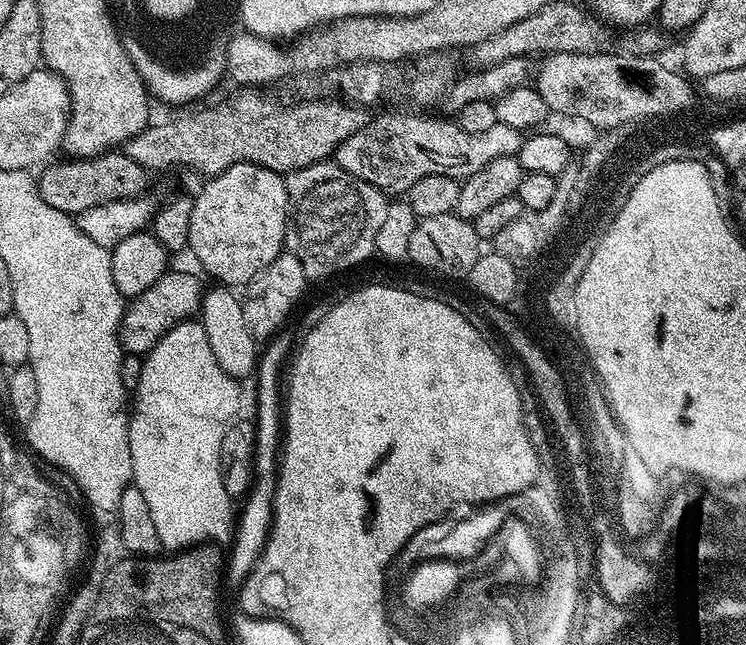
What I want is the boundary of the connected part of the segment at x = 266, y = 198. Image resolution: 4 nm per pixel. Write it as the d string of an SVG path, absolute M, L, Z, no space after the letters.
M235 164L205 184L192 201L187 251L221 285L247 286L285 251L288 195L284 176L257 164Z

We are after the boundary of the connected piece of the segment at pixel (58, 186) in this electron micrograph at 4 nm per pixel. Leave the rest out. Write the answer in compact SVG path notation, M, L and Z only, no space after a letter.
M120 150L106 152L103 156L64 158L61 164L56 163L49 163L39 173L40 197L50 206L54 206L54 210L62 210L69 214L85 212L90 210L90 206L102 206L102 202L135 200L143 197L144 187L150 179L147 168L134 162L134 158L125 156Z

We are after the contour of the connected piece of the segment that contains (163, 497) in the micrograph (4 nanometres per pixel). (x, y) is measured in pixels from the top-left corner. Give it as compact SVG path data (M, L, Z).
M195 319L183 320L181 324L174 325L155 346L143 357L142 378L138 386L134 389L136 405L131 405L128 417L128 441L130 442L130 458L132 459L132 469L139 477L140 488L143 488L142 498L146 498L146 506L150 506L150 518L154 518L154 530L158 530L161 549L183 550L191 548L193 545L200 545L205 542L215 542L224 546L229 543L234 533L234 510L232 514L233 497L226 494L226 486L222 478L220 469L220 451L222 450L222 438L228 425L237 419L236 411L240 408L240 388L237 377L226 374L218 362L218 358L212 349L212 343L208 340L208 335L203 323Z

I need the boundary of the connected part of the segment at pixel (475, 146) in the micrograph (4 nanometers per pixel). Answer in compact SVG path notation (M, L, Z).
M384 112L381 116L369 119L350 138L346 138L334 153L334 162L346 174L374 186L379 192L385 194L407 194L410 186L418 182L418 178L427 178L429 174L446 174L446 178L454 178L463 182L466 177L478 174L490 162L494 162L503 156L516 156L519 153L525 133L514 126L496 123L490 126L490 130L482 130L482 134L470 134L460 128L459 123L452 118L439 120L432 114L417 114L412 112Z

